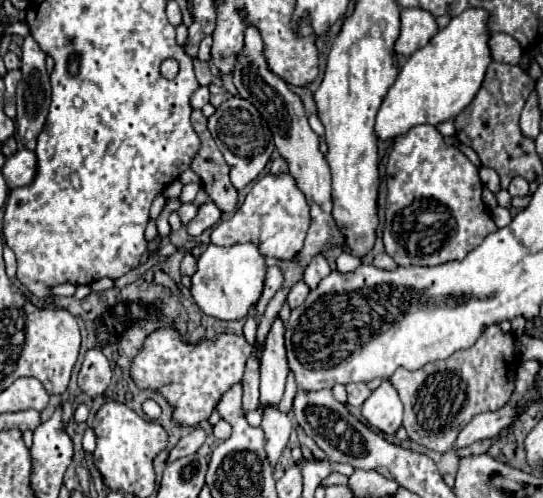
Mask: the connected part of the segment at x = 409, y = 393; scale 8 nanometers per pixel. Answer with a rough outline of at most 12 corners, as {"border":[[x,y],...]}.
{"border":[[513,332],[397,370],[403,428],[431,450],[515,390]]}

